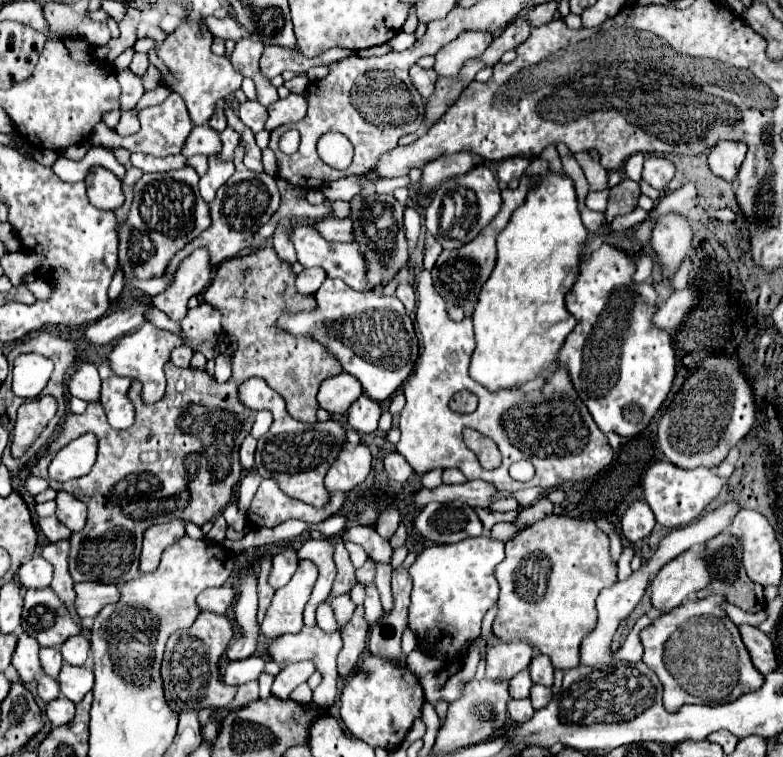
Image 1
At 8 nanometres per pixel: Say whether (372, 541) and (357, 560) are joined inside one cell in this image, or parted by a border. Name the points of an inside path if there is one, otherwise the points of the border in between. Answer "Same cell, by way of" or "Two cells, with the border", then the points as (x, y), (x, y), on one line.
Two cells, with the border (344, 541), (353, 542), (354, 544), (359, 545), (359, 547), (364, 548), (365, 553), (369, 556), (369, 559)

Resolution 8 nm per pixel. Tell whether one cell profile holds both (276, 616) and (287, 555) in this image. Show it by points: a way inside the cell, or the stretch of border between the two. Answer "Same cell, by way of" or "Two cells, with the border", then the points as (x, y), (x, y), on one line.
Two cells, with the border (275, 589), (283, 587), (283, 585), (286, 585), (292, 579), (292, 576), (296, 573), (297, 567), (299, 566), (301, 559)

